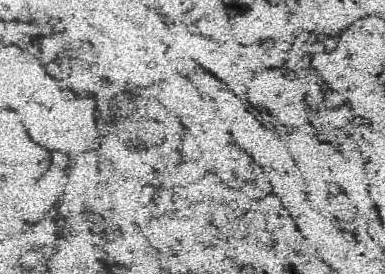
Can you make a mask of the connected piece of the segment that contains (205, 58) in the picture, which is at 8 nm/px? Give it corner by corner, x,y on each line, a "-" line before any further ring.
295,36
291,39
282,37
280,39
280,48
277,41
269,40
253,45
238,45
238,43
232,43
230,47
222,47
222,45
204,41
204,39
190,39
190,37
184,37
184,39
182,39
182,45
184,45
184,51
186,51
186,53
194,55
194,59
198,59
198,63
202,63
202,67
206,67
206,71
210,71
212,75
216,75
218,79
222,79
236,95
246,97
248,85
250,85
252,77
254,77
260,69
264,69
264,67
284,66
290,54
294,38

